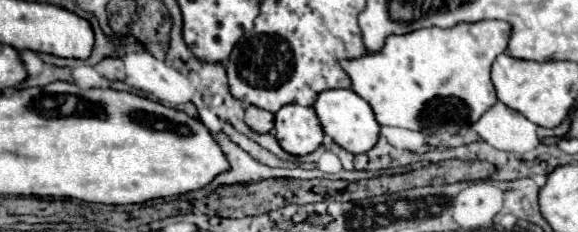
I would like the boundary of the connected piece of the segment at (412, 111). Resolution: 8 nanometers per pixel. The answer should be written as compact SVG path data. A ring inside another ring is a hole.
M505 21L459 23L451 29L431 27L413 35L391 35L381 53L341 65L351 77L353 91L375 111L379 125L457 133L497 103L489 71L495 57L507 51L507 41L509 23Z

